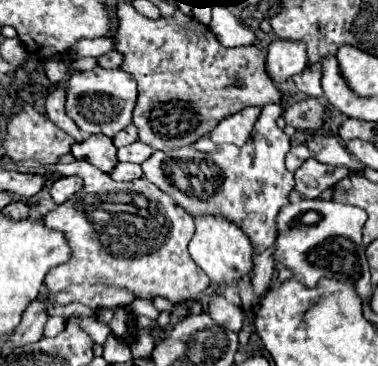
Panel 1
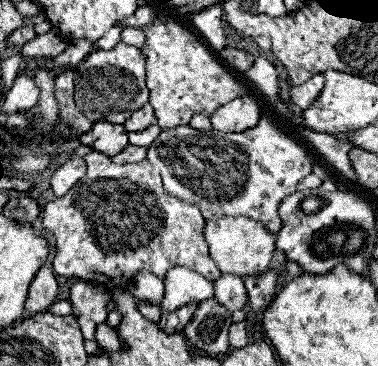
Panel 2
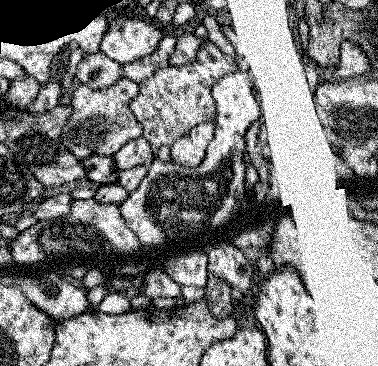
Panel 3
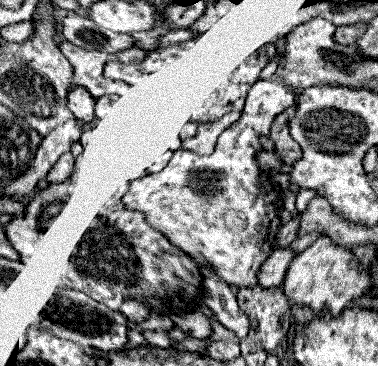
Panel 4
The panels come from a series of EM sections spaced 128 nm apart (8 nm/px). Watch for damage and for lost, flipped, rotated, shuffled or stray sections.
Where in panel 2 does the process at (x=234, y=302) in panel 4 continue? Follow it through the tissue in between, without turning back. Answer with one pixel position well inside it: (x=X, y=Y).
(x=229, y=291)

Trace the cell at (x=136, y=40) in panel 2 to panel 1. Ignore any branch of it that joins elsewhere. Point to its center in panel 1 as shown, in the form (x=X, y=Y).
(x=113, y=60)

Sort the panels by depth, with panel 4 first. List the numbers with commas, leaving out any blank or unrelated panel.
4, 3, 2, 1

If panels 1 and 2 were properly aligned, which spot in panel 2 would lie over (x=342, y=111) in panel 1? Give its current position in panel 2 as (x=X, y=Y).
(x=341, y=122)

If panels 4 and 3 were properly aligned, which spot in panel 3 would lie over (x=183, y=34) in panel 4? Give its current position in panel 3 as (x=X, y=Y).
(x=171, y=59)

